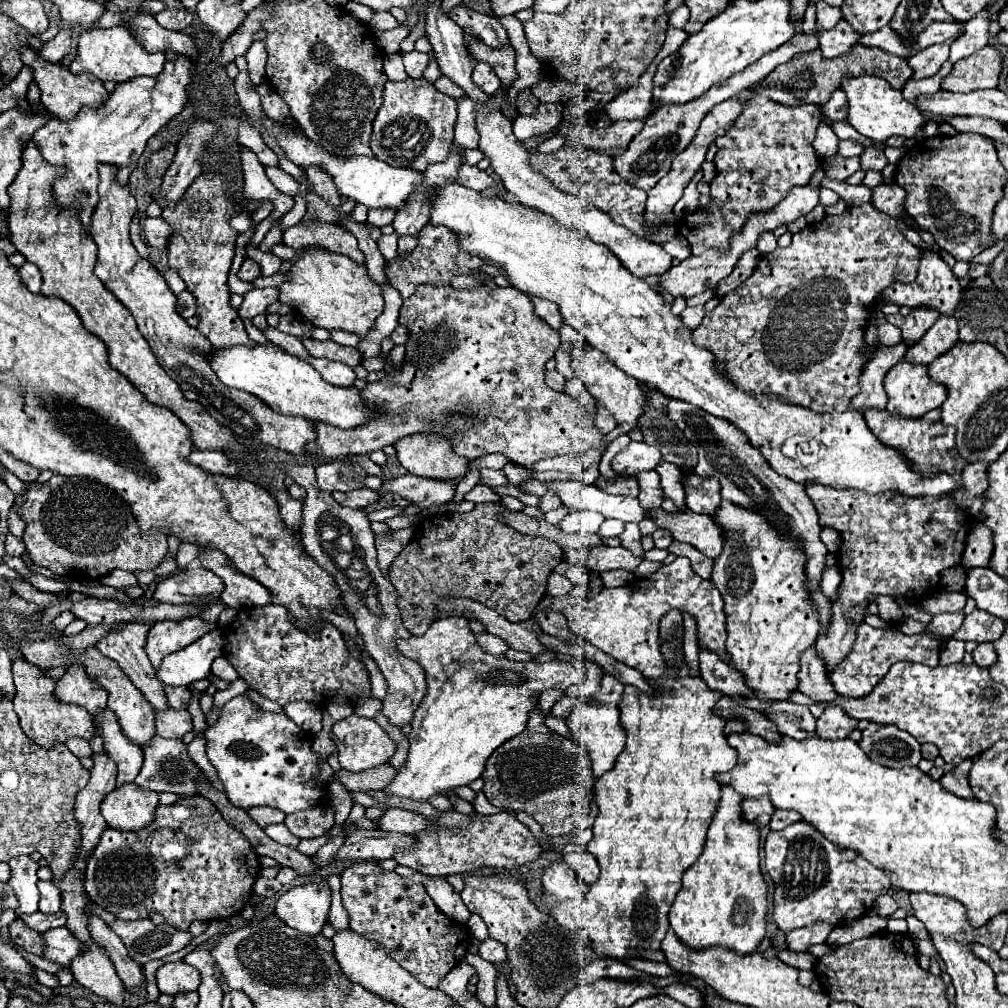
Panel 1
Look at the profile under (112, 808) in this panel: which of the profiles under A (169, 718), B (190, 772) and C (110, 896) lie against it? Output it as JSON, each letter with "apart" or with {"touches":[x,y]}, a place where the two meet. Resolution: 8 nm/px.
{"A":"apart","B":{"touches":[145,788]},"C":{"touches":[140,828]}}

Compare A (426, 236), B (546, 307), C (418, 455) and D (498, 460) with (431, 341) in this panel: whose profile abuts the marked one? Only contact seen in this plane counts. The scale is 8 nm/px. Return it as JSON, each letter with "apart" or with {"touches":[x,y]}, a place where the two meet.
{"A":{"touches":[427,284]},"B":{"touches":[540,316]},"C":{"touches":[455,451]},"D":{"touches":[491,452]}}

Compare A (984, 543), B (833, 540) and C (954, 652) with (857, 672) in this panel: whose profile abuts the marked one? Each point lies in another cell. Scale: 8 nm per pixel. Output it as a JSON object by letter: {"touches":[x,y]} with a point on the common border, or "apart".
{"A":"apart","B":"apart","C":{"touches":[941,647]}}

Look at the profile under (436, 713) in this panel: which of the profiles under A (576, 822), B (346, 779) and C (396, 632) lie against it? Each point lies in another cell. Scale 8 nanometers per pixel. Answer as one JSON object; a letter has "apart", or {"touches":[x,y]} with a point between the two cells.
{"A":{"touches":[508,738]},"B":{"touches":[390,778]},"C":{"touches":[417,664]}}

